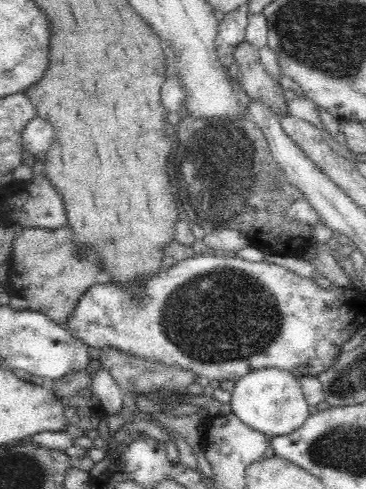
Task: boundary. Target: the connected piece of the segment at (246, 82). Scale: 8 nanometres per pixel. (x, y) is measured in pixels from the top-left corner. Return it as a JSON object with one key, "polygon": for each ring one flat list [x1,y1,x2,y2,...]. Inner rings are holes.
{"polygon":[[247,41,239,42,239,44,235,44,233,58,240,72,237,82,241,86,241,90,245,91,250,98,265,103,278,116,287,115,283,88,264,71,255,48]]}

